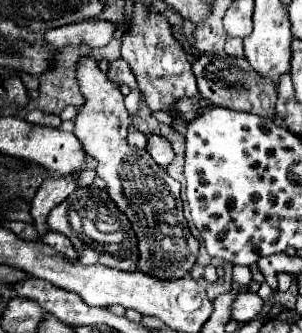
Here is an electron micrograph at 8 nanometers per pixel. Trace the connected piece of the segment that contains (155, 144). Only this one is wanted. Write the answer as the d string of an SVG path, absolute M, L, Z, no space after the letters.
M151 135L149 137L147 151L155 159L155 163L159 163L161 167L167 167L175 159L175 153L173 153L171 143L165 137L159 137L159 135Z

